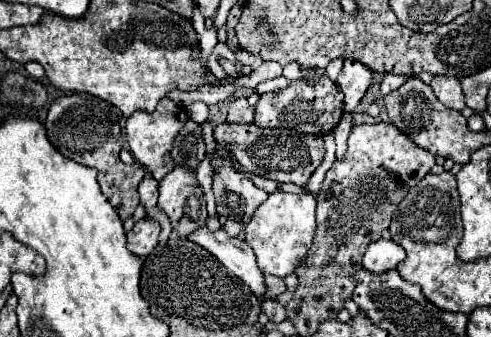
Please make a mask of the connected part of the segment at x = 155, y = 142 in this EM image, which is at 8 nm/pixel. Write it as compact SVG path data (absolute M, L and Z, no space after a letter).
M171 107L167 109L167 113L161 113L161 111L153 111L153 113L147 113L147 111L137 111L135 115L131 115L127 119L127 127L125 127L125 135L127 135L127 141L129 141L129 147L133 151L133 157L145 165L151 175L159 181L163 179L163 175L167 175L175 165L171 161L171 147L173 147L173 141L177 137L177 133L183 129L183 125L187 123L189 115L187 111L183 109L177 109L177 107Z

